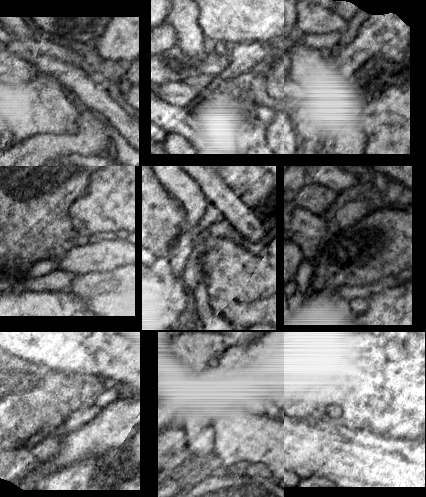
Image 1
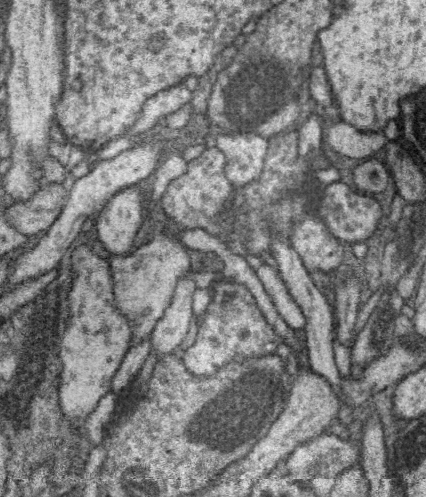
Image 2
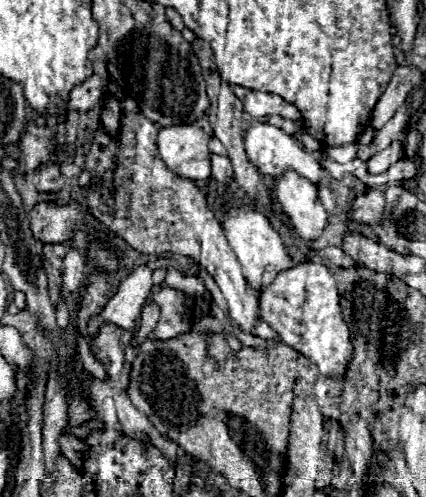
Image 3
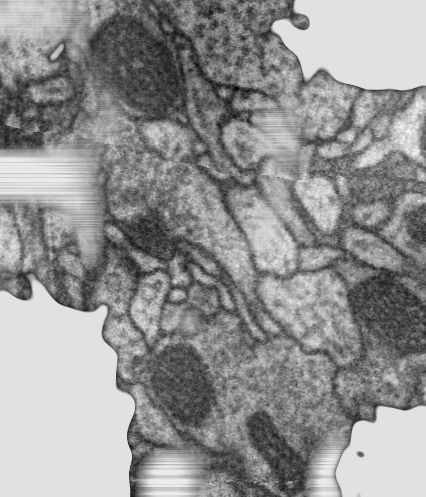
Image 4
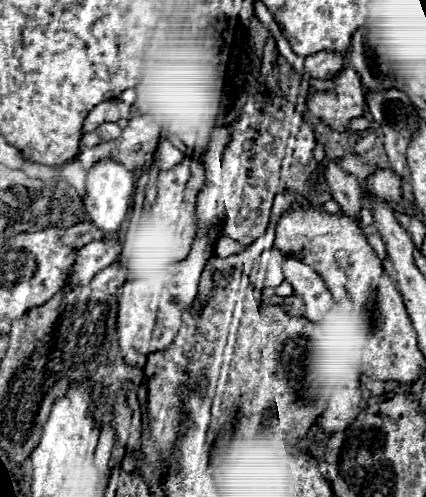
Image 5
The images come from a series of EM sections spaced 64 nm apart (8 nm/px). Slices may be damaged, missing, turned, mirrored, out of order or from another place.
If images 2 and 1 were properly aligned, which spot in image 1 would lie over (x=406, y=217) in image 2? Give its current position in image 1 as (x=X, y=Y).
(x=284, y=75)

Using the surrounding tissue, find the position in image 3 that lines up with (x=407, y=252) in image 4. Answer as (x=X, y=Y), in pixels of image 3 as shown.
(x=388, y=250)

